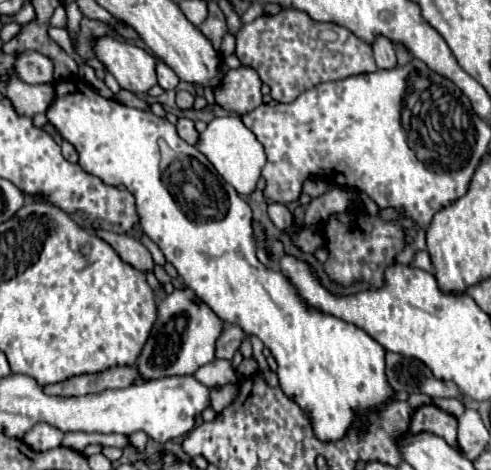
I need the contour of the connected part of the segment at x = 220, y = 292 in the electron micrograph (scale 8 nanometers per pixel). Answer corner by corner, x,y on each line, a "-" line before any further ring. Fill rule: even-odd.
72,76
72,78
66,78
66,80
52,82
52,88
54,88
54,100
52,100
52,104
48,106
48,110
46,110
46,118
48,118
48,122
56,128
56,132
58,132
66,142
70,142
70,144
76,148
76,152
78,152
78,156
80,156
78,164
82,166
82,170
88,172
88,174
92,174
92,176
98,176
98,178
100,178
104,184
108,184
108,186
124,184
126,190
136,198
136,212
138,212
140,226
142,226
144,234
146,234
148,238
152,238
152,240
160,246
160,250
164,252
166,260
172,262
172,264
176,266
176,270
178,270
180,278
184,280
184,284
186,284
188,288
192,288
192,290
194,290
224,322
238,324
246,334
258,336
258,338
262,340
262,344
264,344
266,348
270,348
272,356
274,356
276,362
278,362
276,374
278,374
278,378
280,378
280,388
282,388
284,394
290,396
302,410
306,410
306,412
310,414
314,434
316,434
320,440
330,442
330,440
340,440
340,438
348,432
348,428
354,426
354,420
356,420
356,424
358,424
360,428
364,428
364,424
360,424
360,418
358,418
358,416
362,416
364,412
368,412
368,410
372,410
372,408
384,406
384,404
388,402
388,398
394,394
394,390
388,386
388,382
386,382
386,378
384,378
384,348
382,348
374,338
370,338
362,328
358,328
358,326
354,326
354,324
350,324
350,322
344,322
344,320
340,320
340,318
336,318
336,316
324,314
324,312
320,312
320,310
314,308
314,306
308,306
308,304
300,298
300,294
298,294
298,290
294,288
294,284
292,284
282,272
272,270
272,268
266,268
266,266
256,258
256,248
254,248
256,242
254,242
254,232
252,232
252,210
250,210
250,206
238,196
238,192
236,192
232,186
228,186
224,180
218,180
218,172
216,172
214,166
208,162
208,158
206,158
202,152
198,152
196,146
186,144
186,142
176,134
176,126
174,126
174,124
170,124
166,118
154,116
150,110
130,108
130,106
124,106
124,104
120,104
120,102
114,99
102,98
98,92
90,90
90,86
88,86
80,76
-
162,140
164,140
176,154
186,154
186,156
194,158
194,160
200,164
198,170
194,170
194,174
192,174
194,180
188,180
188,182
178,184
176,190
174,190
174,188
166,188
166,186
164,186
164,180
162,180
162,172
160,172
160,156
162,156
162,154
160,154
160,142
162,142

